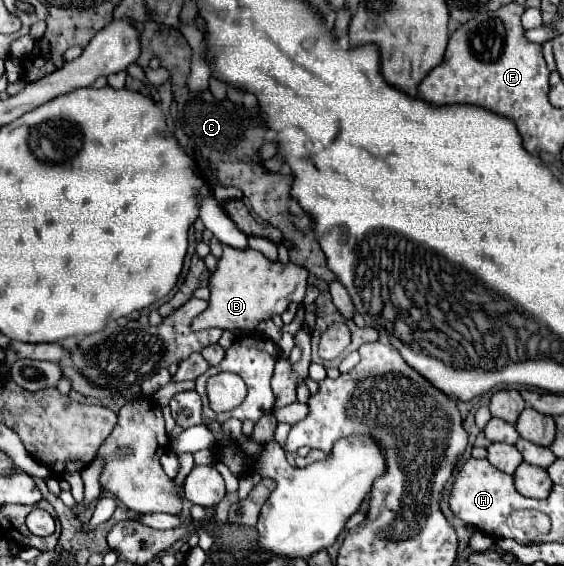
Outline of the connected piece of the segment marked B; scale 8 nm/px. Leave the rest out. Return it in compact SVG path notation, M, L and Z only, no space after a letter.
M223 246L217 268L209 278L209 306L193 320L193 330L221 328L221 330L255 330L259 322L269 320L273 314L283 314L289 302L303 302L309 272L297 264L271 262L255 250L235 250Z

